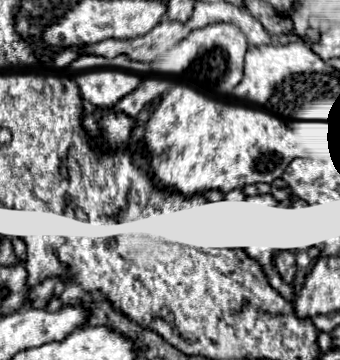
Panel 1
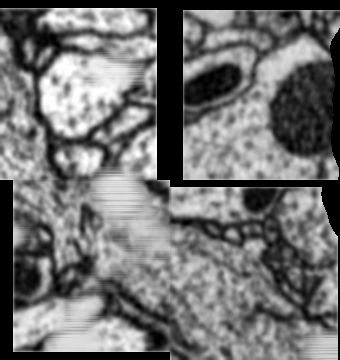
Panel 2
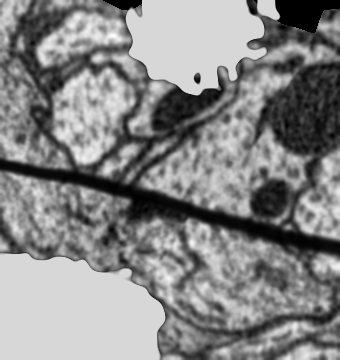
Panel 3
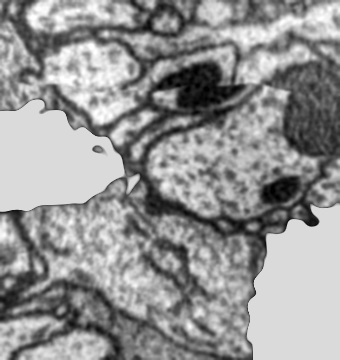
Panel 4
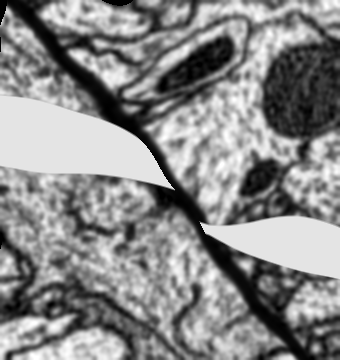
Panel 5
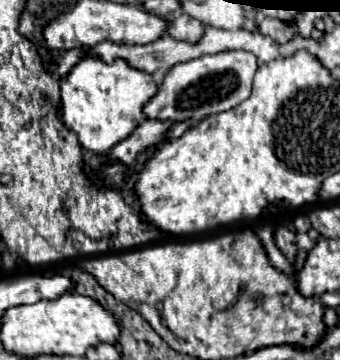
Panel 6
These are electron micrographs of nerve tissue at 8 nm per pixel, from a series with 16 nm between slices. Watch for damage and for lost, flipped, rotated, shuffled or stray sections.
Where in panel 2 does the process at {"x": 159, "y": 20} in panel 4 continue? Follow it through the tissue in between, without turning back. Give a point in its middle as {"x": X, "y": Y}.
{"x": 188, "y": 29}

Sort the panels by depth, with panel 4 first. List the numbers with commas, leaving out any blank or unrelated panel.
4, 3, 5, 6, 1, 2

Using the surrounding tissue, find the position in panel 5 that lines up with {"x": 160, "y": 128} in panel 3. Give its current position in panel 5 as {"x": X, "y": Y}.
{"x": 162, "y": 93}

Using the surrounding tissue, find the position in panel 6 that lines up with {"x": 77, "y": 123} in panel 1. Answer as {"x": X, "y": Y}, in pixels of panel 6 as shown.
{"x": 76, "y": 169}

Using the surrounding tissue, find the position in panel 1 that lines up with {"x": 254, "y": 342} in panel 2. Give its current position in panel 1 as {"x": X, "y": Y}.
{"x": 243, "y": 335}

